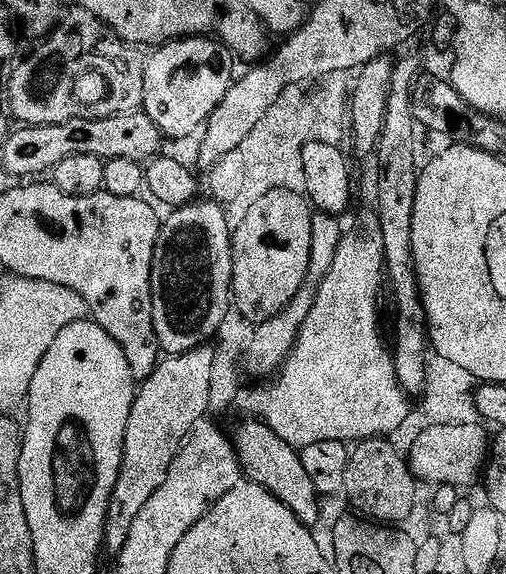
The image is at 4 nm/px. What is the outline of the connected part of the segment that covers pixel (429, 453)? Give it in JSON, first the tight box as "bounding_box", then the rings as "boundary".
{"bounding_box":[408,423,488,490],"boundary":[[[481,423],[472,425],[432,426],[422,428],[408,451],[410,471],[419,481],[427,480],[430,486],[447,484],[465,490],[469,484],[479,483],[488,463],[487,429]]]}

